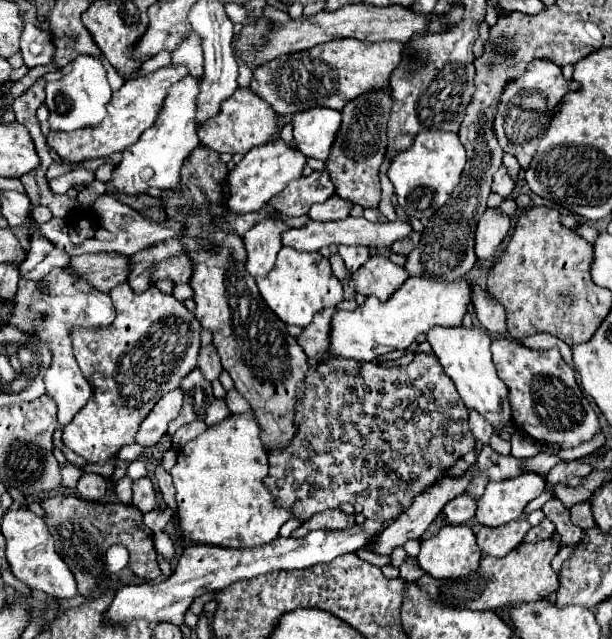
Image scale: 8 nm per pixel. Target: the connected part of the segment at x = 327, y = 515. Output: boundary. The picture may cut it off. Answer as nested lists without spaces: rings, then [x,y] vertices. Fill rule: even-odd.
[[[320,512],[318,516],[312,516],[306,520],[298,530],[292,532],[292,538],[304,538],[312,530],[350,530],[356,526],[356,516],[354,514],[344,514],[344,512]]]

